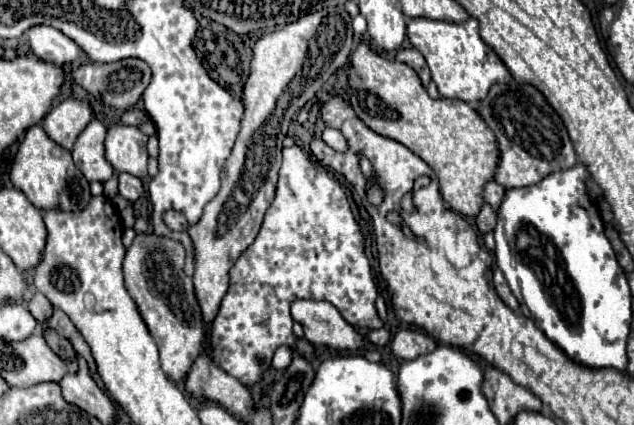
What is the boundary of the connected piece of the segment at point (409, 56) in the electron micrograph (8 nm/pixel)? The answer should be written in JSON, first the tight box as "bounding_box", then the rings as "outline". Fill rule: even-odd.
{"bounding_box":[395,48,431,88],"outline":[[[415,48],[399,50],[397,56],[395,56],[395,60],[397,60],[397,62],[403,62],[403,64],[407,64],[407,66],[411,66],[411,68],[419,74],[423,86],[425,86],[425,88],[429,86],[429,82],[431,82],[431,74],[429,74],[429,68],[427,68],[427,64],[425,64],[425,58],[421,56],[419,50],[415,50]]]}

